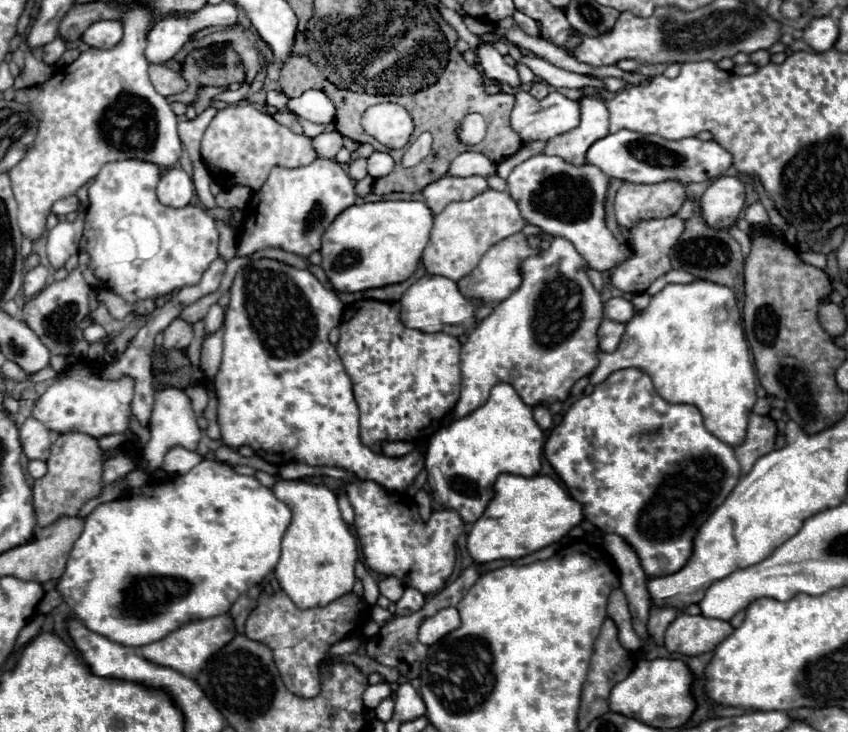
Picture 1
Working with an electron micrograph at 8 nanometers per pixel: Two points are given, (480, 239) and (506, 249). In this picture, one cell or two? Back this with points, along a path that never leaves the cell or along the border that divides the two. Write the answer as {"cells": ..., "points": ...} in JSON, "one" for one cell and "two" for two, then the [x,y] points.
{"cells":"two","points":[[457,282],[461,278],[468,276],[477,267],[481,258],[491,246],[522,231]]}

